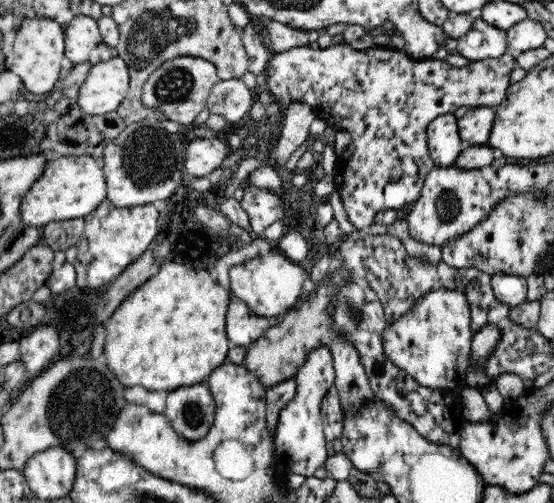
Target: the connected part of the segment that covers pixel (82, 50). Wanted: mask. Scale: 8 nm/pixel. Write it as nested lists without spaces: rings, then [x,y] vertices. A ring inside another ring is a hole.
[[[76,16],[65,28],[65,56],[74,64],[86,62],[92,49],[102,42],[97,20],[91,17]]]

